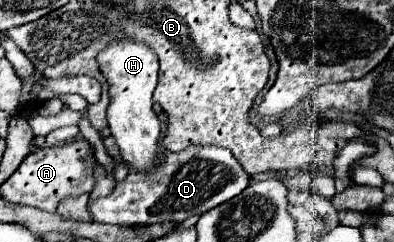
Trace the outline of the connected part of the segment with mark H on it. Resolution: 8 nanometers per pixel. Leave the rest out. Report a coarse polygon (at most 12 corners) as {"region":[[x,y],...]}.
{"region":[[141,42],[99,54],[107,122],[135,172],[159,164],[159,62]]}

